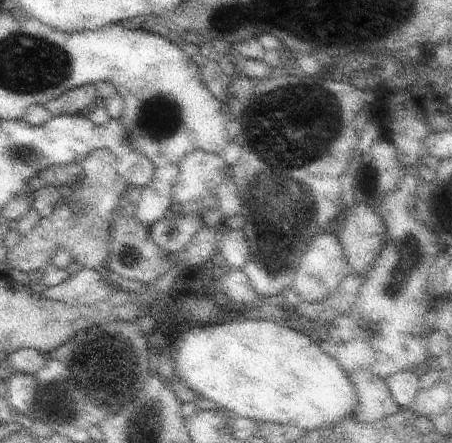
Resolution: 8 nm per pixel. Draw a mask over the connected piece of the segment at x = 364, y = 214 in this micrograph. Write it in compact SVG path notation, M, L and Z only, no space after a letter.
M353 203L345 219L341 219L339 241L353 273L367 275L385 249L387 227L377 209L365 203Z

